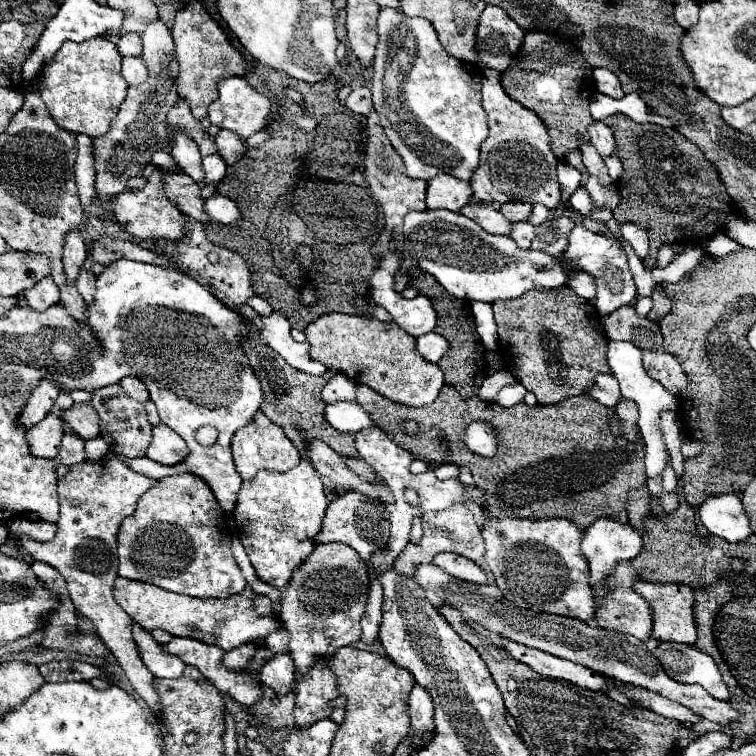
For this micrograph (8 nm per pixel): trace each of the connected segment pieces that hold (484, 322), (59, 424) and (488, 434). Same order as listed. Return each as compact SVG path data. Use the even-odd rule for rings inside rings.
M473 301L471 311L473 311L473 319L477 325L477 333L481 337L481 343L487 350L497 350L499 337L497 327L495 327L495 319L493 319L491 303Z
M49 413L43 421L39 421L27 431L27 445L31 455L53 459L55 451L59 449L61 437L63 437L63 421L59 419L59 415Z
M475 421L473 425L469 425L467 435L465 435L467 447L483 457L491 457L493 455L493 445L497 445L497 433L493 427L489 427L483 421Z

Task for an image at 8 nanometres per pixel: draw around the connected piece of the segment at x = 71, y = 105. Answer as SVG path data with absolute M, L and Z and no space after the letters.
M101 37L83 43L65 41L43 69L39 93L51 117L63 129L89 137L105 135L127 93L127 81L121 77L121 55L115 43Z

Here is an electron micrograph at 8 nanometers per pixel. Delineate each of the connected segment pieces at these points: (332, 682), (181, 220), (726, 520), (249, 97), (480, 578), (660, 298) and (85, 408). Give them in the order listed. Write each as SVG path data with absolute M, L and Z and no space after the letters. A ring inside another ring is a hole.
M319 657L307 673L295 671L295 725L305 727L331 715L329 705L339 697L337 677L327 665L327 657Z
M173 165L171 169L157 167L147 177L147 183L141 189L127 189L127 191L115 195L115 201L113 201L115 223L121 229L125 229L127 233L131 233L133 237L137 237L139 241L159 241L159 239L165 239L165 241L177 243L185 235L185 215L181 213L177 203L167 199L165 191L163 191L163 185L165 185L163 179L165 179L167 173L181 173L181 167L179 165Z
M735 493L709 495L699 507L699 519L709 533L725 541L745 541L753 533L741 497Z
M229 77L225 81L219 81L219 99L209 105L209 119L213 125L235 131L239 137L247 139L265 127L265 119L269 111L271 111L271 101L265 95L255 91L241 77Z
M441 553L435 557L433 563L457 579L471 581L471 583L487 583L485 571L477 563L469 561L467 557L457 555L457 553Z
M657 285L655 289L653 289L653 295L651 295L651 299L653 299L653 309L651 309L651 313L647 315L651 321L661 321L661 317L665 317L669 311L671 311L671 301L669 301L669 297L663 293L663 289L661 289L661 285Z
M73 403L71 409L61 411L61 419L83 439L99 435L99 417L91 403Z

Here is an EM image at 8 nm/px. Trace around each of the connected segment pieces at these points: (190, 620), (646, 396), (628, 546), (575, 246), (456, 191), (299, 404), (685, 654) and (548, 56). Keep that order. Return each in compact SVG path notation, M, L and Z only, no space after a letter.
M117 577L113 597L117 605L143 629L163 629L173 637L191 637L203 643L217 645L225 651L231 651L249 641L263 641L265 635L281 627L281 619L275 615L273 603L267 597L253 593L249 587L225 599L195 599L189 595L165 591L149 583Z
M609 341L607 343L609 351L607 351L607 363L611 369L611 375L617 377L619 385L621 385L621 395L625 399L633 399L639 407L639 427L645 439L645 471L647 477L661 477L667 457L665 457L665 441L659 429L659 413L661 411L677 411L679 409L679 401L677 397L673 397L667 389L663 389L661 383L657 383L655 379L651 379L643 367L641 361L641 351L635 345L623 343L623 341Z
M597 519L587 531L585 537L581 541L581 549L589 561L589 585L593 589L593 595L597 601L601 601L607 593L605 587L605 579L609 575L613 575L615 567L623 561L631 561L641 553L641 535L637 533L637 529L633 529L629 523L621 525L613 519Z
M575 225L575 229L571 231L569 237L569 249L563 253L563 257L569 257L571 261L577 263L577 269L597 277L597 297L595 297L595 309L599 315L609 315L613 311L617 311L623 305L629 305L637 291L635 291L635 283L633 277L629 273L629 265L627 265L627 255L623 251L623 247L605 235L593 233L589 229L585 229L583 225Z
M449 173L435 175L427 187L427 207L429 209L449 209L459 211L473 197L469 181L449 177Z
M249 337L249 341L245 341L245 355L249 355L251 365L253 365L253 371L257 373L257 379L263 385L265 399L261 403L261 411L273 423L277 423L285 431L285 435L299 449L301 459L309 459L305 455L305 445L311 443L313 439L325 441L341 457L349 457L349 459L357 459L359 457L359 453L355 449L355 433L341 433L341 431L333 429L325 421L325 401L321 399L321 389L325 387L325 383L337 371L329 369L321 377L315 377L315 375L303 373L303 371L297 371L291 365L287 365L281 355L277 355L275 351L271 351L267 345L261 345L261 341L257 341L257 337Z
M659 643L653 655L661 661L671 679L697 683L705 687L705 691L713 693L713 697L729 699L729 689L723 683L713 657L707 653L683 643Z
M525 33L525 43L515 57L513 69L501 75L501 85L509 97L535 111L549 129L553 153L563 159L569 151L579 149L581 141L589 141L587 127L593 123L589 101L595 93L593 67L581 57L579 49L565 39L549 33Z

